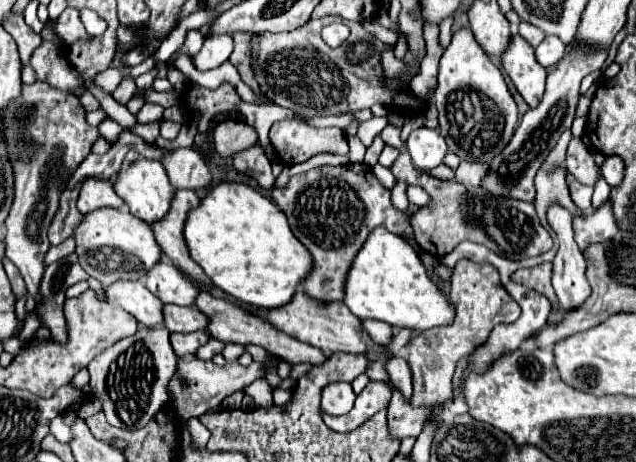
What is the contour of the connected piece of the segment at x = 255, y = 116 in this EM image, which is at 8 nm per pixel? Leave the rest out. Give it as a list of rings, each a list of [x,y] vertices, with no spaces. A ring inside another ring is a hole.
[[[239,100],[235,104],[237,112],[243,116],[243,120],[253,126],[259,134],[259,144],[263,148],[266,148],[270,145],[269,140],[269,128],[273,122],[277,120],[283,120],[287,116],[297,116],[295,112],[283,108],[283,106],[277,106],[277,104],[249,104],[249,102],[243,102]]]

